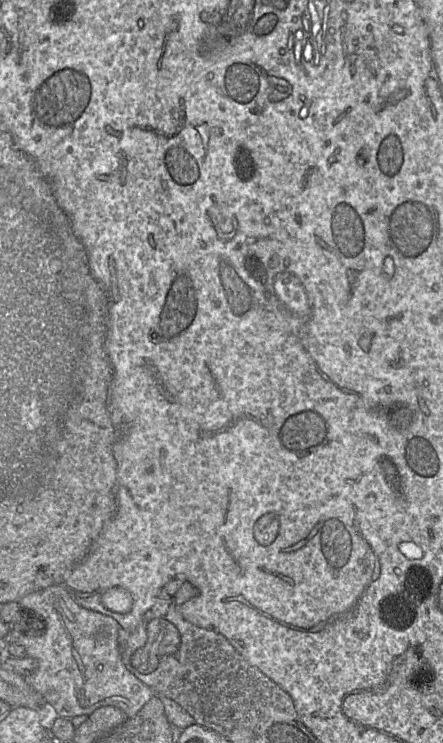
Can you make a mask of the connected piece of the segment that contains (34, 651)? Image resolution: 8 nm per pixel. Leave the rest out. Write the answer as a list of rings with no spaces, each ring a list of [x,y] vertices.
[[[52,585],[29,593],[18,603],[40,621],[39,630],[42,630],[42,634],[30,636],[10,630],[7,634],[7,642],[23,646],[27,656],[38,661],[38,668],[25,679],[45,699],[46,717],[49,722],[52,717],[73,718],[90,715],[103,706],[116,706],[123,710],[128,718],[132,718],[156,695],[123,663],[121,648],[126,645],[130,631],[122,628],[114,618],[82,607],[71,597],[64,585]]]

